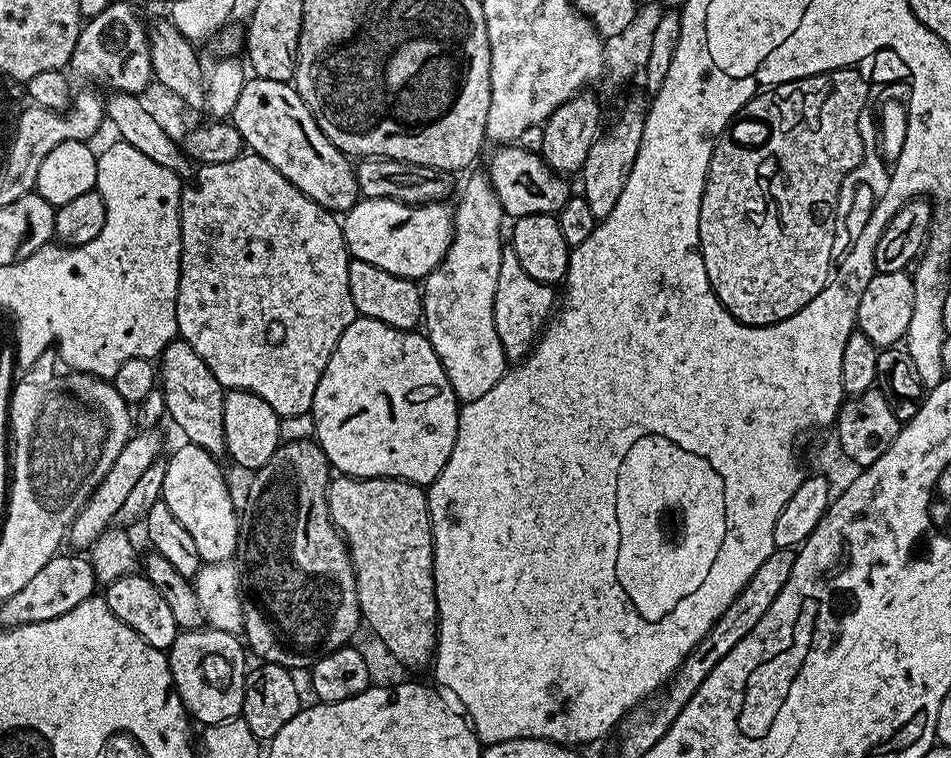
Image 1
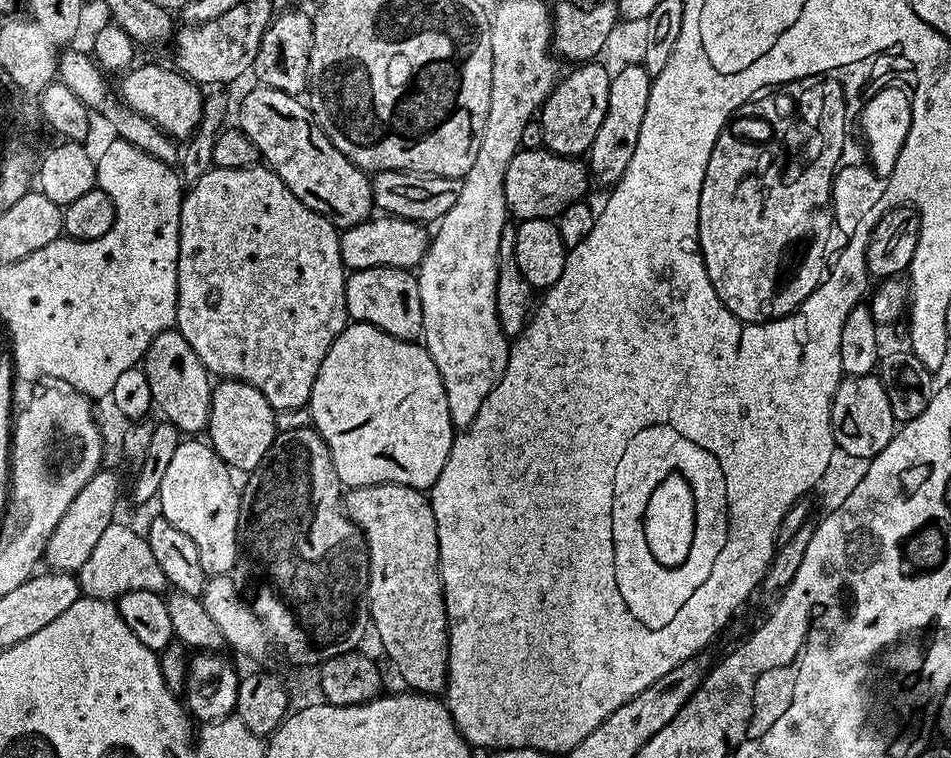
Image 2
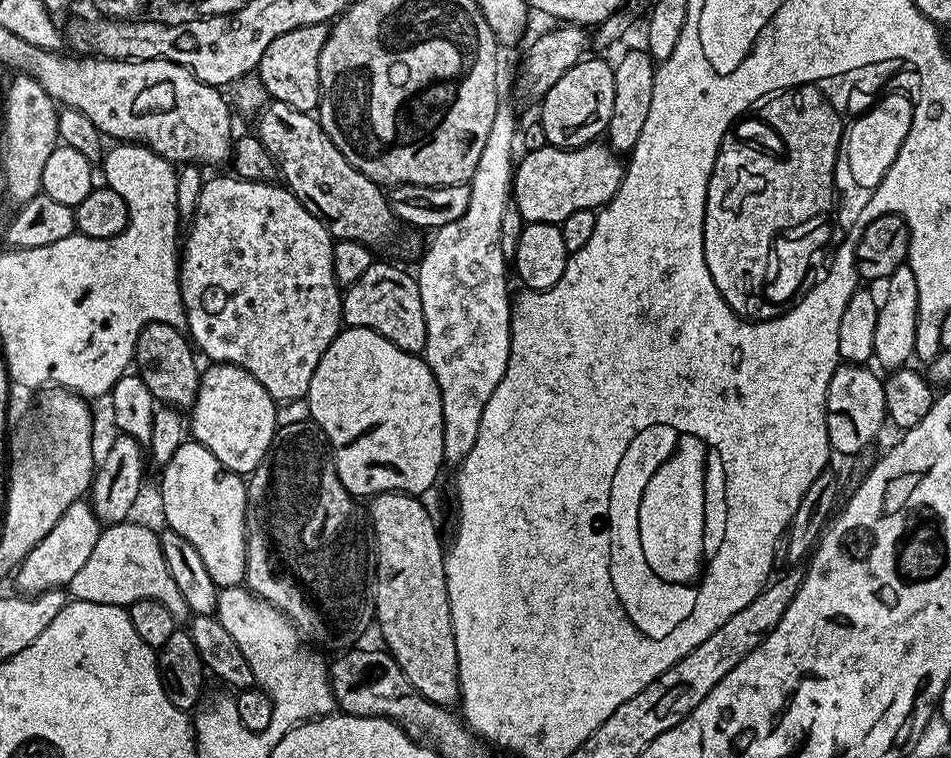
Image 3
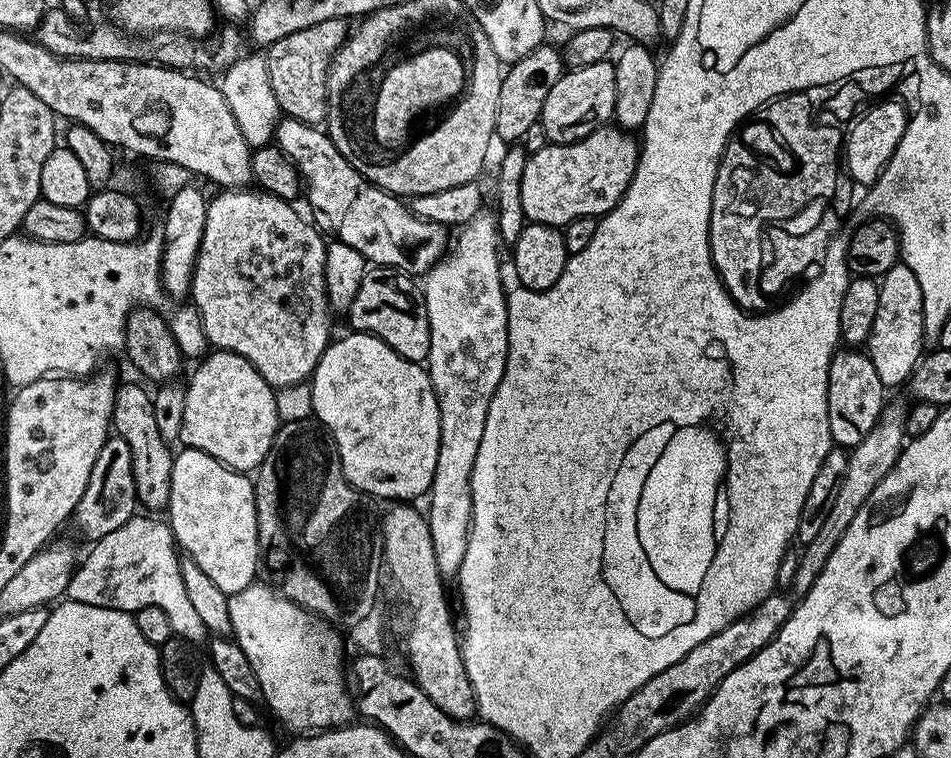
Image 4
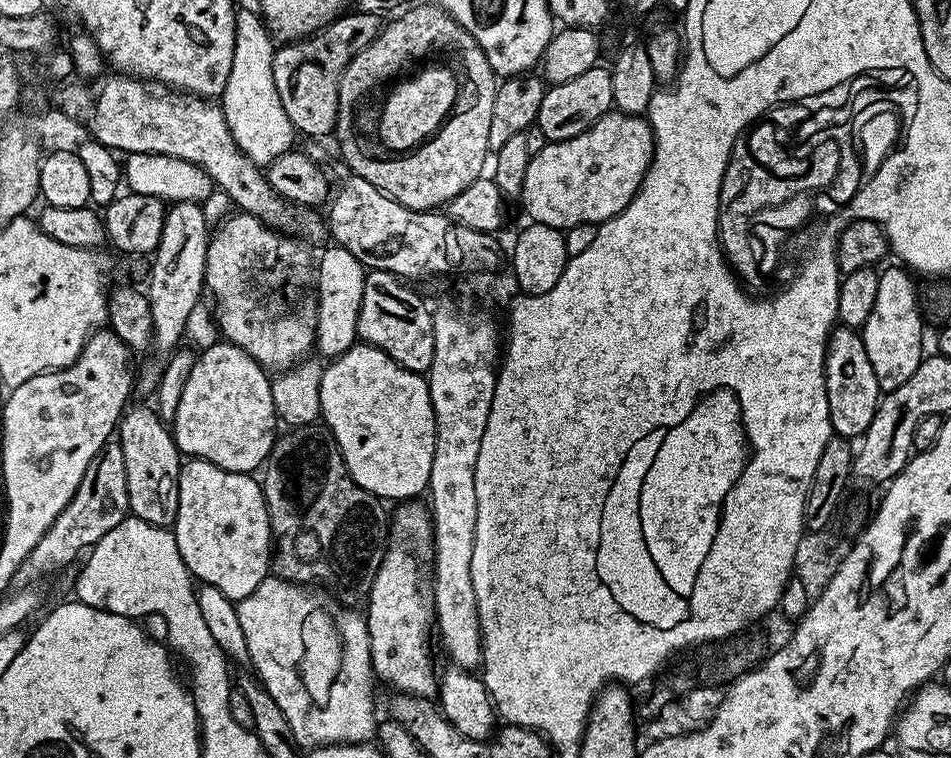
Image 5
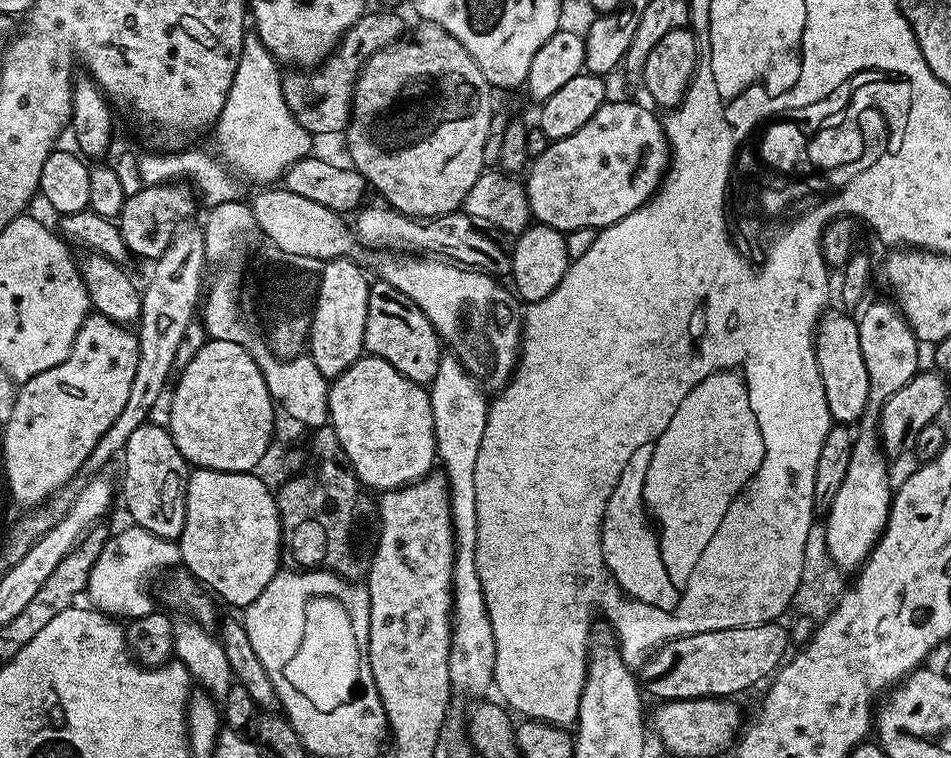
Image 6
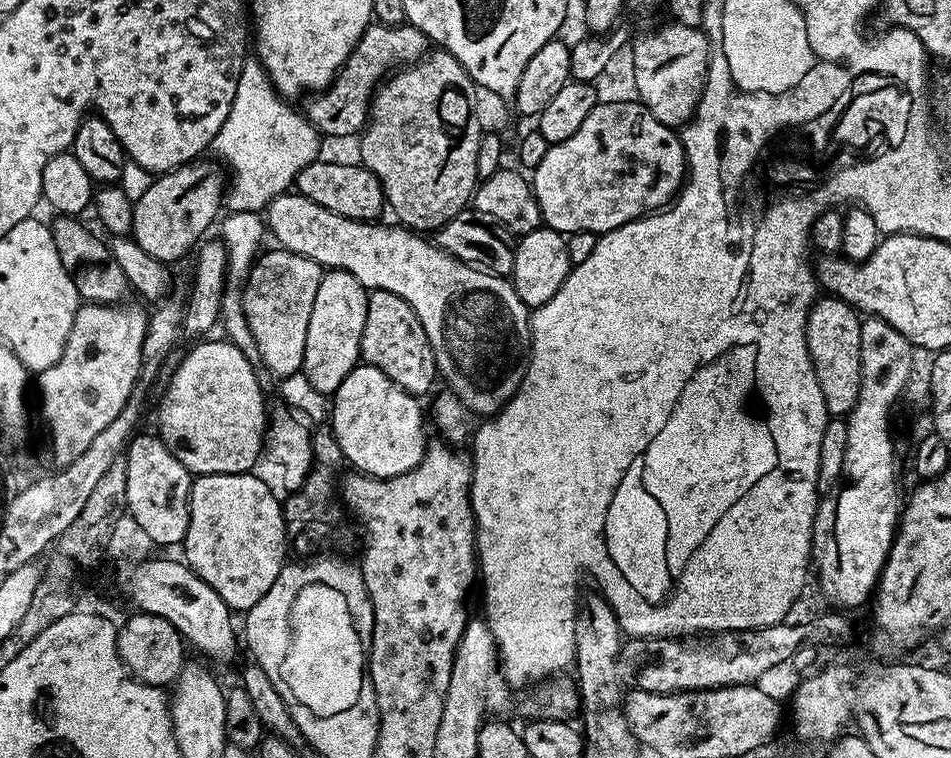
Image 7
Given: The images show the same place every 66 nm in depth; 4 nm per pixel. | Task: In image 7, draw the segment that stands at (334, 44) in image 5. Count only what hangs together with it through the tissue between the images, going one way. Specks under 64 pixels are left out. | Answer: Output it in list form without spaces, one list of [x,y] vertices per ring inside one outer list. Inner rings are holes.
[[[373,22],[360,35],[358,42],[352,47],[351,54],[346,58],[340,72],[327,88],[315,93],[308,104],[306,119],[310,121],[320,133],[321,137],[328,135],[354,135],[364,131],[368,123],[370,111],[370,97],[375,93],[378,85],[393,70],[401,66],[415,64],[425,55],[426,37],[422,30],[413,24],[381,24]]]

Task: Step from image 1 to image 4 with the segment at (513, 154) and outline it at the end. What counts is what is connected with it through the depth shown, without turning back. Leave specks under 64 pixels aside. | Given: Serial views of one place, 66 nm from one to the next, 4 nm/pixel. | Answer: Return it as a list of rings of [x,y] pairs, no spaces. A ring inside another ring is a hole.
[[[605,126],[578,142],[553,144],[531,153],[521,182],[522,210],[526,221],[563,229],[574,218],[604,216],[626,194],[638,166],[640,145],[631,131]]]

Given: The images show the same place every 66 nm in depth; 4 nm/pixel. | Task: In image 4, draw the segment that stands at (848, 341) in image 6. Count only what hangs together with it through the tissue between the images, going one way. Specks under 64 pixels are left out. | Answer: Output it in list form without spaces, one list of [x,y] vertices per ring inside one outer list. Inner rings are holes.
[[[860,350],[837,351],[828,367],[828,417],[833,445],[851,450],[866,438],[866,434],[878,422],[880,411],[884,409],[884,393],[886,387],[882,379],[878,378],[868,355]]]

